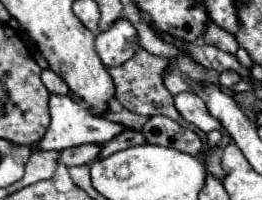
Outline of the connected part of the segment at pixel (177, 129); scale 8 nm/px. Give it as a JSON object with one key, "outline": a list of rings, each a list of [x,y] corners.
{"outline":[[[167,116],[149,118],[141,132],[149,144],[175,148],[175,150],[181,150],[187,154],[201,154],[203,152],[199,136],[193,130],[183,128],[181,124],[177,124],[175,120],[167,118]]]}

